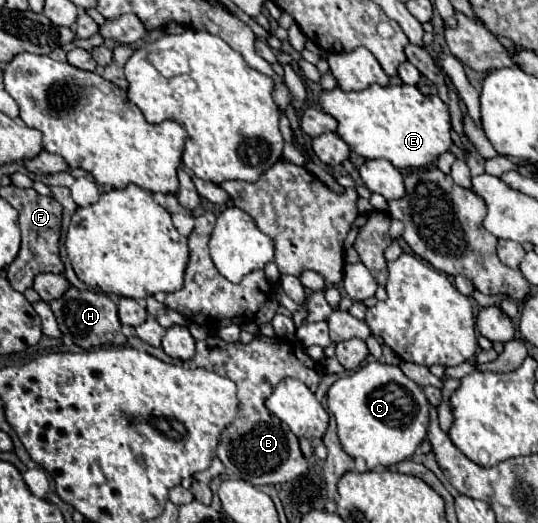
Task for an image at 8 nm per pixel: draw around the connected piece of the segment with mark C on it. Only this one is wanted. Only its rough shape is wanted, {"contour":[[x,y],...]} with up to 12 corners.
{"contour":[[395,365],[337,379],[327,405],[347,455],[409,459],[429,401]]}

